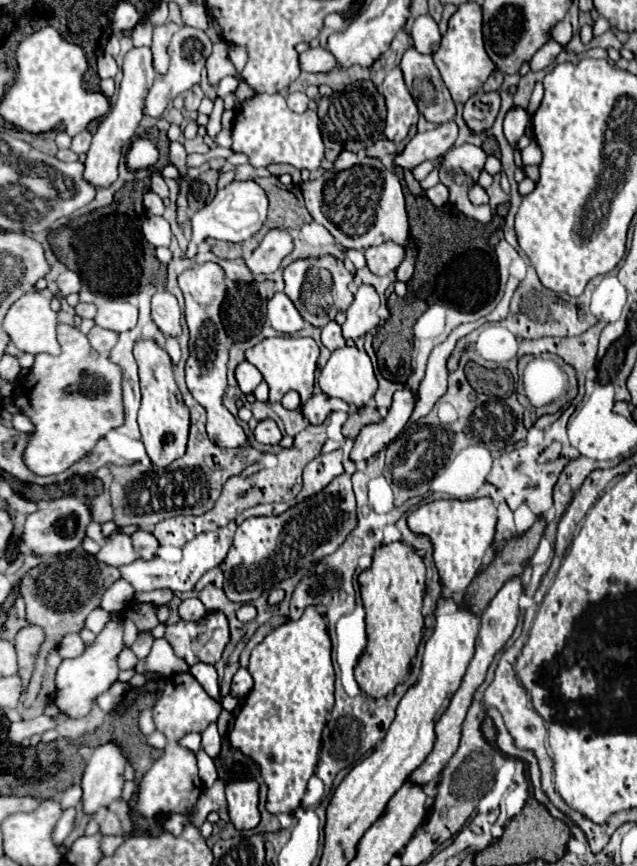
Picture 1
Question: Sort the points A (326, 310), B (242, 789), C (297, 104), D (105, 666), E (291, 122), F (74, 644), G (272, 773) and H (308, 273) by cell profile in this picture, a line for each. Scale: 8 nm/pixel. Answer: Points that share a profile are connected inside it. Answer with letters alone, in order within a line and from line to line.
A H
B
C
D
E
F
G

